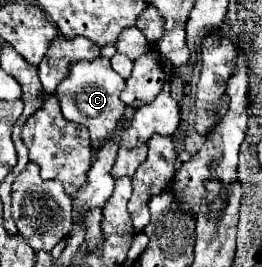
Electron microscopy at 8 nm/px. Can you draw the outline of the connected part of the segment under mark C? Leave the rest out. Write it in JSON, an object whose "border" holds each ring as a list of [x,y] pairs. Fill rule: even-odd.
{"border":[[[101,56],[93,62],[87,62],[87,60],[75,62],[67,78],[55,90],[55,96],[61,102],[63,116],[69,122],[85,126],[89,130],[93,150],[97,150],[103,142],[107,142],[113,136],[119,120],[123,118],[125,104],[119,100],[119,94],[123,88],[125,88],[125,80],[111,68],[109,60]]]}

